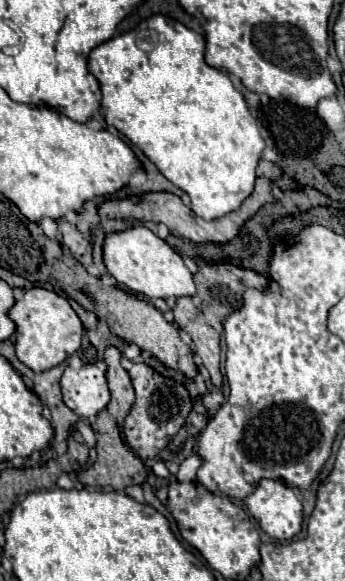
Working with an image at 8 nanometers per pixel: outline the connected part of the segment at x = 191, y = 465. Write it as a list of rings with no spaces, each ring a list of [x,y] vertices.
[[[194,454],[190,458],[186,458],[182,464],[180,464],[180,472],[178,472],[178,480],[180,482],[194,482],[196,480],[196,470],[200,466],[200,458]]]

